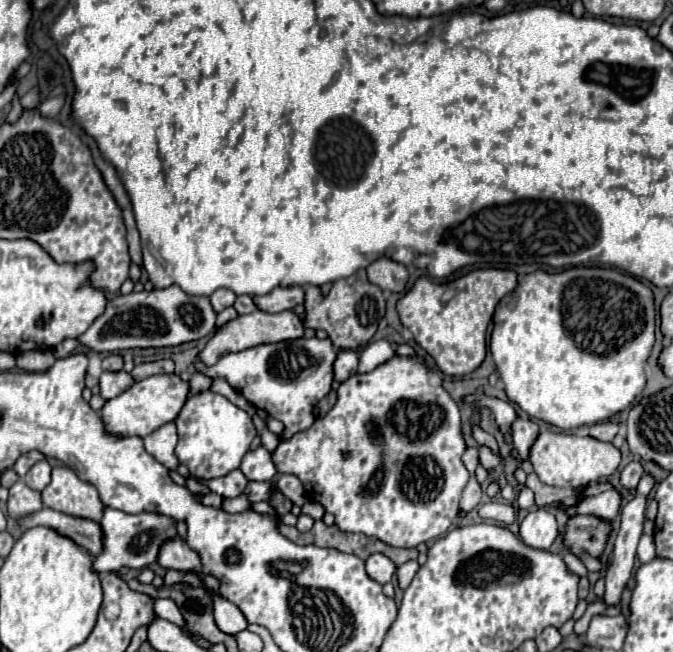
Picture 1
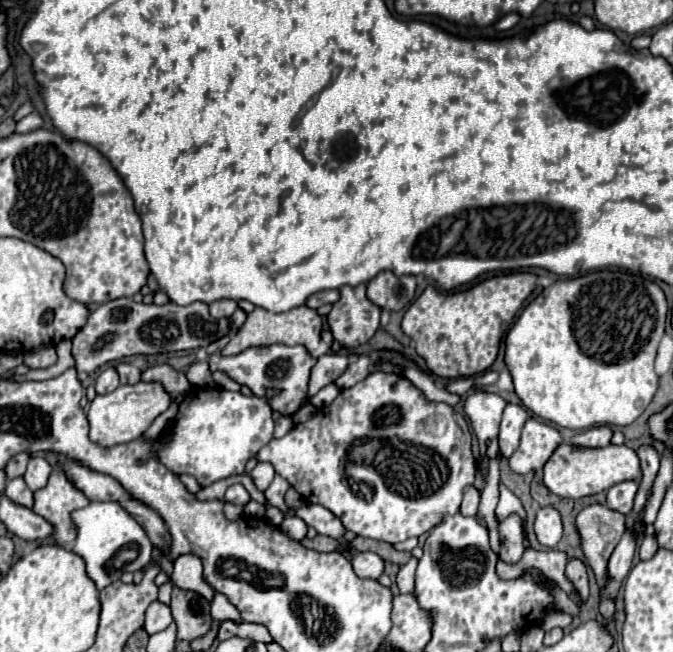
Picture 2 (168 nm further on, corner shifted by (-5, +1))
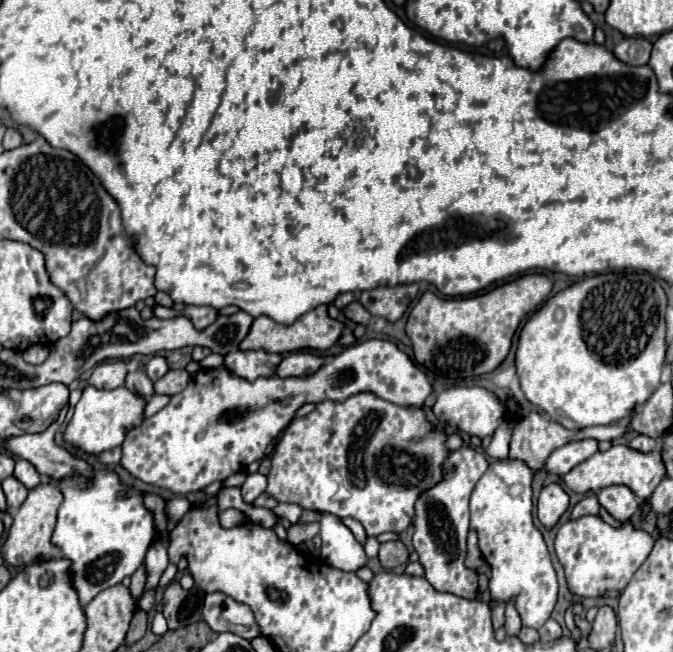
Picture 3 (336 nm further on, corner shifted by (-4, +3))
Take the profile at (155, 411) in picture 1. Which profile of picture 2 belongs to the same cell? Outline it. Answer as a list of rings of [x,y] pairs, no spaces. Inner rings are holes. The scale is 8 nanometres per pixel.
[[[137,382],[137,384],[119,386],[115,392],[97,396],[91,402],[91,408],[87,412],[91,424],[89,436],[99,446],[131,442],[143,436],[145,430],[153,424],[153,420],[169,408],[169,404],[171,404],[171,394],[161,386],[161,382]]]

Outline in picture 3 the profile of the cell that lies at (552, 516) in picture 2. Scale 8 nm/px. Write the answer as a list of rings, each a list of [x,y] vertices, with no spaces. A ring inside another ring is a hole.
[[[548,484],[538,496],[538,518],[546,528],[552,528],[568,508],[568,494],[560,484]]]

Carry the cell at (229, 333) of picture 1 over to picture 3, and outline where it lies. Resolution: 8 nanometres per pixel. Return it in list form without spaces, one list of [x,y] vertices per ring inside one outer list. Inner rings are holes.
[[[324,304],[318,306],[316,310],[304,314],[302,318],[298,318],[292,326],[282,326],[282,324],[276,324],[274,320],[270,320],[268,316],[260,316],[254,320],[248,336],[242,340],[240,350],[264,350],[264,352],[272,352],[272,354],[288,354],[288,352],[296,352],[302,348],[328,350],[338,342],[344,328],[346,328],[344,322],[332,320],[328,316]]]

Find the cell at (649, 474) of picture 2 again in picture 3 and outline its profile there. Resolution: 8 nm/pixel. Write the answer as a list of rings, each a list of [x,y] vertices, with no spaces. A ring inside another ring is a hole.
[[[638,434],[638,436],[634,436],[634,438],[630,440],[628,446],[630,446],[630,448],[636,448],[636,450],[640,450],[640,452],[650,452],[650,450],[656,448],[656,440],[650,438],[650,436]]]

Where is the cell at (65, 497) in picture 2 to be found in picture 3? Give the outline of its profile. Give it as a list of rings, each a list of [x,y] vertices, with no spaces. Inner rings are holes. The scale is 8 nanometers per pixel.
[[[42,482],[40,486],[30,490],[28,498],[24,500],[24,504],[16,512],[14,522],[8,530],[8,536],[6,536],[4,546],[2,546],[2,558],[6,564],[28,566],[32,562],[60,558],[60,550],[50,542],[54,526],[56,526],[56,510],[58,510],[60,502],[62,502],[62,494],[50,482]]]

